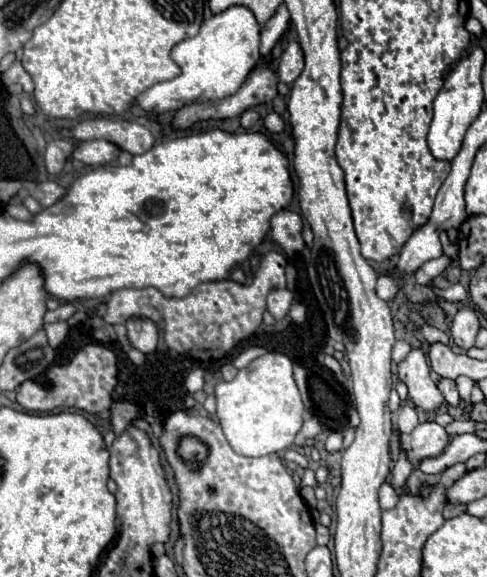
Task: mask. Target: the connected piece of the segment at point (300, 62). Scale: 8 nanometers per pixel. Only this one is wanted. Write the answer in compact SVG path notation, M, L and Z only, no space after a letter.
M290 41L286 45L286 49L282 51L282 59L280 59L280 67L278 67L278 75L280 75L280 81L284 83L294 83L300 73L304 71L304 55L302 55L302 49L298 45L298 41Z

